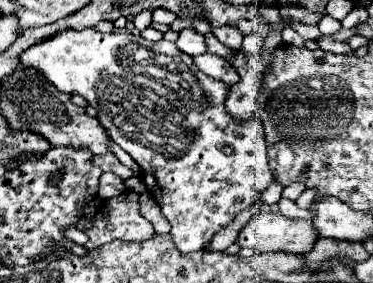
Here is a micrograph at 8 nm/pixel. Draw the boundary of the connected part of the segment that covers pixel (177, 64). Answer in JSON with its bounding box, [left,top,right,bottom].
[20,29,274,253]

